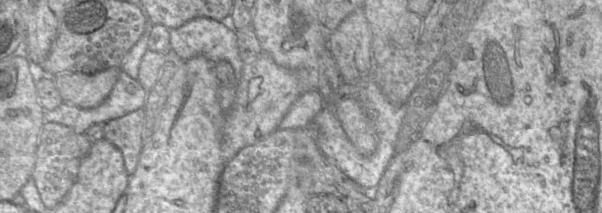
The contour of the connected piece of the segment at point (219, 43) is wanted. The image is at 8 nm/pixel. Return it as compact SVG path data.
M197 17L169 31L171 50L180 58L204 56L213 63L227 61L234 69L238 84L245 63L238 52L236 30L220 21Z

